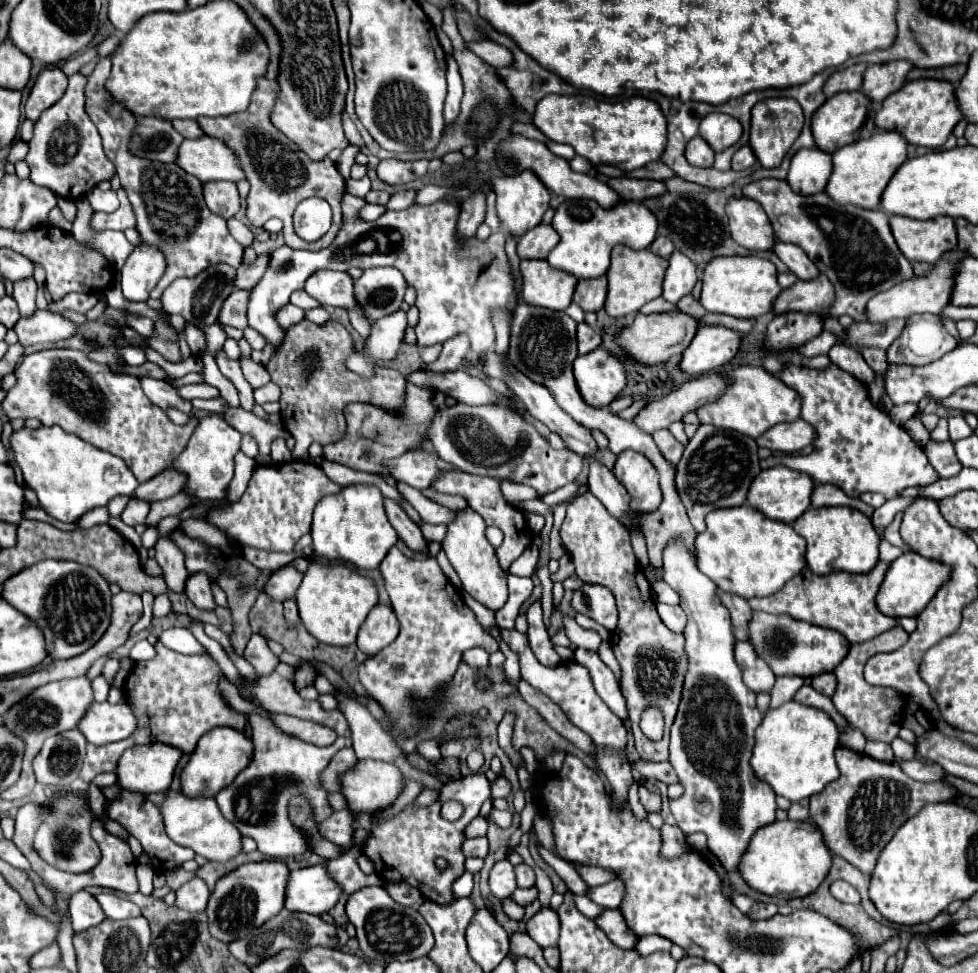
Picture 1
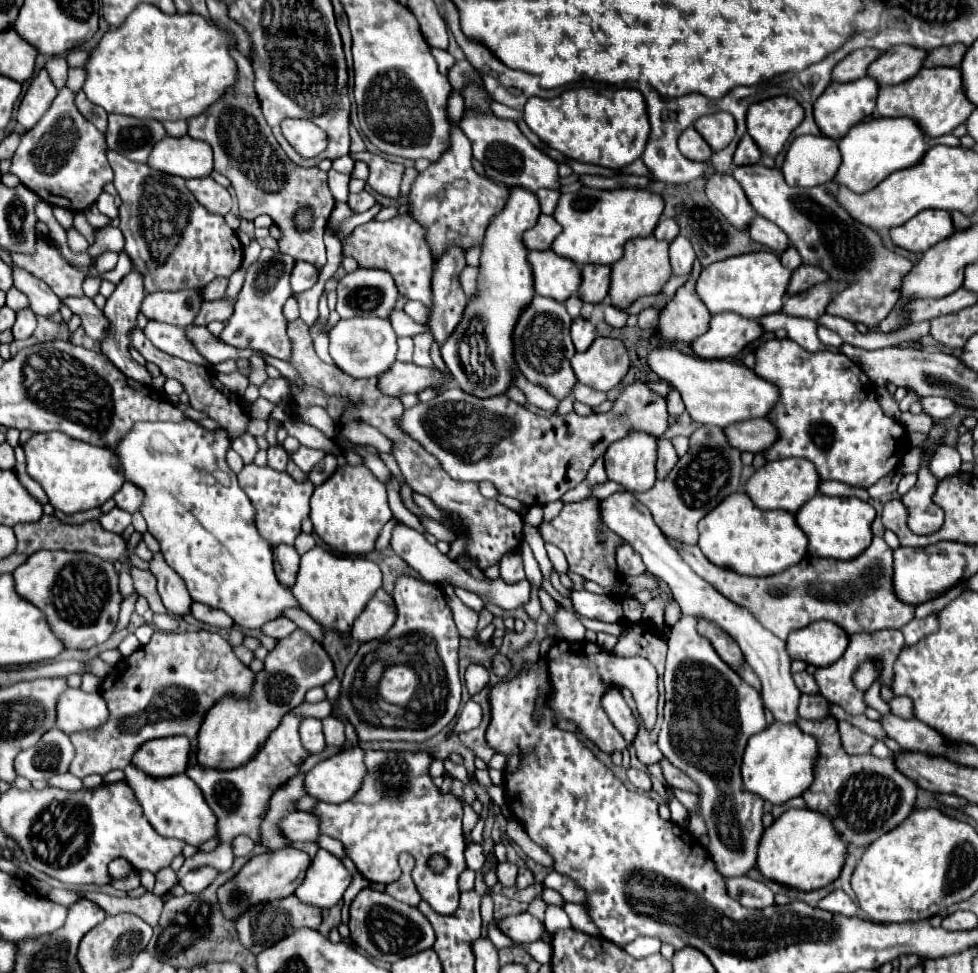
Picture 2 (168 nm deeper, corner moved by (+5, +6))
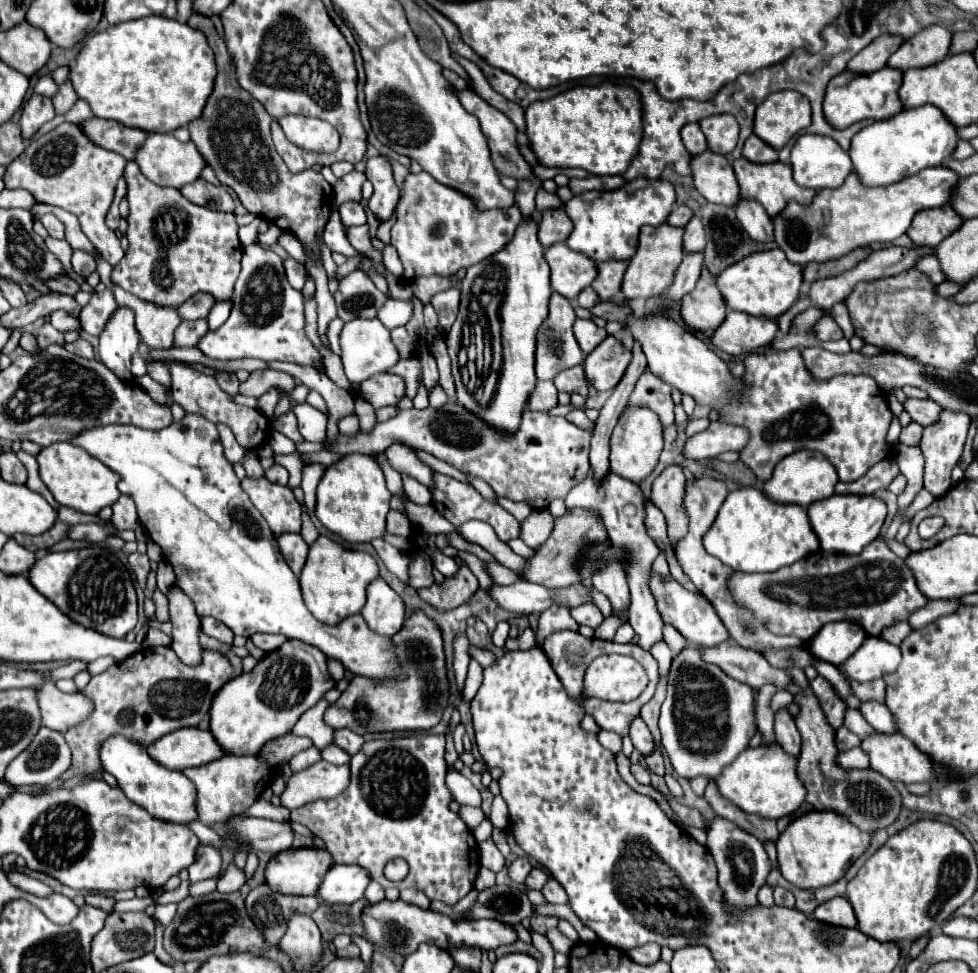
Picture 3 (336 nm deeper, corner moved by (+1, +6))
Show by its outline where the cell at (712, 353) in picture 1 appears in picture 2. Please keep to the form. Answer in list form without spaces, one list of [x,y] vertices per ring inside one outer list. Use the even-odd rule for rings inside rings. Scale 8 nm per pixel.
[[[719,313],[713,315],[709,331],[695,339],[691,347],[703,359],[725,359],[743,351],[761,335],[763,327],[759,321],[743,319],[741,315],[731,313]]]

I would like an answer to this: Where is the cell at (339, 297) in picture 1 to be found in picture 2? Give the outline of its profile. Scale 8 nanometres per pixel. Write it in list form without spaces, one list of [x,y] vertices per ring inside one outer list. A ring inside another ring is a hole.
[[[295,263],[291,271],[291,289],[293,293],[303,293],[315,285],[319,271],[311,263]]]

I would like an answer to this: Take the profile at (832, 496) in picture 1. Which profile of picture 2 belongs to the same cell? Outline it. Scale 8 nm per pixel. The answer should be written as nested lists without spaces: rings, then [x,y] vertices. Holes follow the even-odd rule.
[[[823,481],[819,485],[819,491],[823,495],[831,495],[831,497],[857,497],[863,501],[869,501],[869,493],[863,487],[851,487],[847,483],[839,483],[839,481]]]

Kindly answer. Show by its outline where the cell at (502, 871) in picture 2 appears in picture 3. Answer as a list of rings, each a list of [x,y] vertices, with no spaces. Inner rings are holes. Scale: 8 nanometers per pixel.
[[[519,857],[519,859],[515,859],[515,861],[507,867],[507,871],[509,871],[509,879],[521,885],[521,883],[525,881],[525,877],[529,875],[529,871],[531,871],[531,863],[529,863],[529,859]]]

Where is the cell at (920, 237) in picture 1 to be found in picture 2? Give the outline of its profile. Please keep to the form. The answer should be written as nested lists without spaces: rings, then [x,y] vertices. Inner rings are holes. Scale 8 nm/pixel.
[[[927,209],[915,215],[901,227],[891,229],[891,239],[895,245],[911,251],[911,253],[925,253],[935,243],[947,239],[955,231],[951,223],[949,211],[943,209]]]

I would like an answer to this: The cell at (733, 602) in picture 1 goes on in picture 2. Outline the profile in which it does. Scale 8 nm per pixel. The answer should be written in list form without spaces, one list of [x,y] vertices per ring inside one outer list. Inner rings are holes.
[[[617,493],[607,497],[603,501],[603,519],[613,533],[621,535],[621,539],[631,543],[635,551],[641,553],[647,571],[655,573],[671,587],[673,597],[677,599],[685,615],[703,615],[709,621],[717,623],[721,629],[725,629],[729,635],[733,635],[745,655],[745,661],[755,669],[763,683],[763,703],[773,713],[773,717],[779,723],[797,721],[797,705],[801,693],[797,691],[791,679],[791,657],[785,651],[785,641],[771,635],[765,627],[761,627],[761,623],[757,623],[757,619],[747,609],[731,603],[719,591],[715,591],[715,587],[711,587],[697,573],[693,573],[689,565],[681,559],[681,555],[667,543],[661,529],[655,525],[651,511],[647,511],[647,507],[643,507],[643,503],[639,503],[631,493]]]

